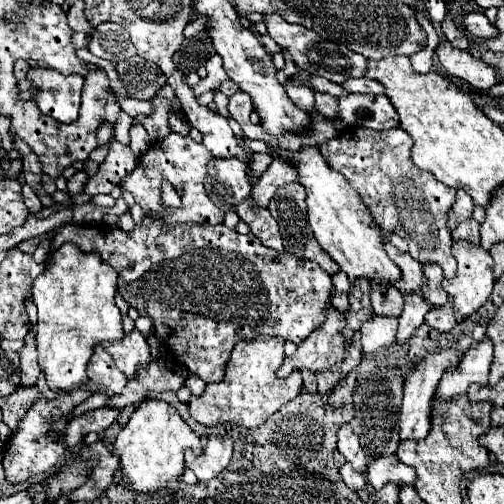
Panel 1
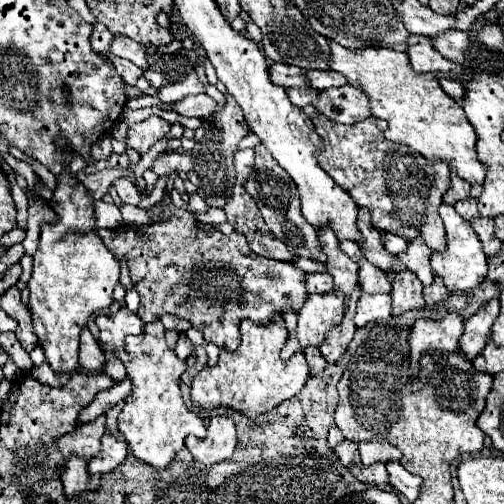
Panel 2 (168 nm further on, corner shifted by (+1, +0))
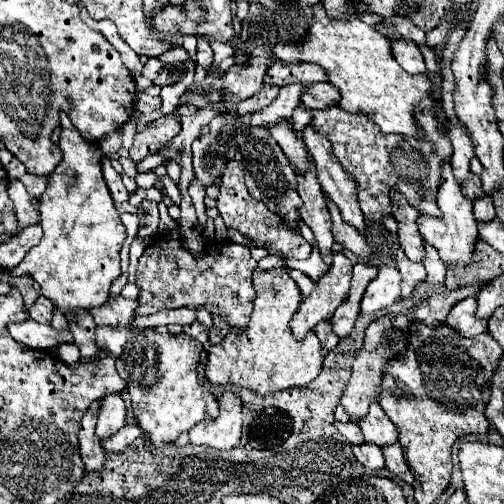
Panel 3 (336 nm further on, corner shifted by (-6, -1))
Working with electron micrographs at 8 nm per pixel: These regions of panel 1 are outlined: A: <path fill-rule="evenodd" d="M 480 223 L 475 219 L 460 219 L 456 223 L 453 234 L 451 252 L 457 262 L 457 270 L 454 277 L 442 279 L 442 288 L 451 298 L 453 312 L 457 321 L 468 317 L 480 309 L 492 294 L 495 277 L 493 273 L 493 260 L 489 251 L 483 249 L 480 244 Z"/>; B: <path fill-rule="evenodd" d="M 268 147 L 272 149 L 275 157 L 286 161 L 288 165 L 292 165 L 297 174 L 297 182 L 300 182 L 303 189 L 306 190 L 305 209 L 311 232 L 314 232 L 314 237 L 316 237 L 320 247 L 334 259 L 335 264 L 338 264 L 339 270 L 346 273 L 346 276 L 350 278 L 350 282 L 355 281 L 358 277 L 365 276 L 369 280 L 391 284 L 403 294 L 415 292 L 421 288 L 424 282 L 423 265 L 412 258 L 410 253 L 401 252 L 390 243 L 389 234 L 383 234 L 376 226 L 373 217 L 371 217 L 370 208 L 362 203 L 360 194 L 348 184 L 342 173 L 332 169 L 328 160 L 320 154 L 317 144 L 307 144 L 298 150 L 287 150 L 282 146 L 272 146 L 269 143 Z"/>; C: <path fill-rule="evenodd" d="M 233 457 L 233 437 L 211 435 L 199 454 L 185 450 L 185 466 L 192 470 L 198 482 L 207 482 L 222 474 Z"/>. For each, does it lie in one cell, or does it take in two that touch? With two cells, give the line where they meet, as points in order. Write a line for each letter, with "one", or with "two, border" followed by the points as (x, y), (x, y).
A: two, border (453, 238), (463, 237), (478, 244)
B: two, border (383, 234), (382, 245), (385, 253), (400, 271), (400, 275), (392, 284)
C: one

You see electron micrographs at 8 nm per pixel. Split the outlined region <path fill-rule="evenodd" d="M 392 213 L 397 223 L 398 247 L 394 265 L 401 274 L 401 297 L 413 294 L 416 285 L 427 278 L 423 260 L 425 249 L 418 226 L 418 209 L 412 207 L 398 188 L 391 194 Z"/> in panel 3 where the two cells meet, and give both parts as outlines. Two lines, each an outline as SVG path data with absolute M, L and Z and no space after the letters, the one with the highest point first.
M398 188L391 194L392 213L397 223L398 246L402 247L408 258L423 262L425 249L418 226L418 209L412 207Z
M398 246L394 265L401 274L401 297L408 299L413 294L416 285L427 278L424 264L410 260L402 247Z

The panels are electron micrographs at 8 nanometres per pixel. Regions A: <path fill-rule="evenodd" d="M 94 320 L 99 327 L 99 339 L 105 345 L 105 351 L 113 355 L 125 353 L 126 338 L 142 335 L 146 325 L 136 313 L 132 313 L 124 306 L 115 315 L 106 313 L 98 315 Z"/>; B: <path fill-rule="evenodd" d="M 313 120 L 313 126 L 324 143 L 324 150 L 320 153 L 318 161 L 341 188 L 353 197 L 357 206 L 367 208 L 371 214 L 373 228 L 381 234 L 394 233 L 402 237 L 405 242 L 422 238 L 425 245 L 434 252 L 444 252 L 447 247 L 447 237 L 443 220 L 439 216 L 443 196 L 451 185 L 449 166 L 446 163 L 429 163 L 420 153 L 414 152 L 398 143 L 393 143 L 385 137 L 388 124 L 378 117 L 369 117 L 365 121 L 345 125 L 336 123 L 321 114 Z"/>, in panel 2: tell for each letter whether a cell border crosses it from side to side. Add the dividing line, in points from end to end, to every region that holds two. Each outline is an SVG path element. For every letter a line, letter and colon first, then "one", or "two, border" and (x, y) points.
A: one
B: one

